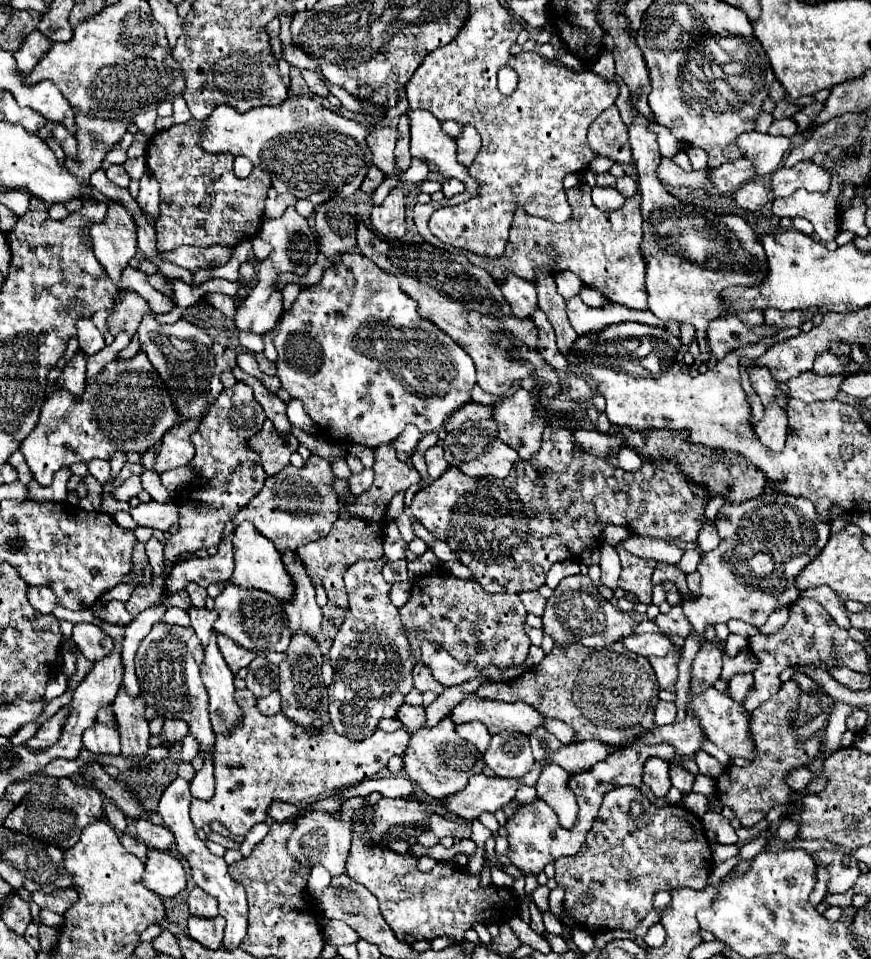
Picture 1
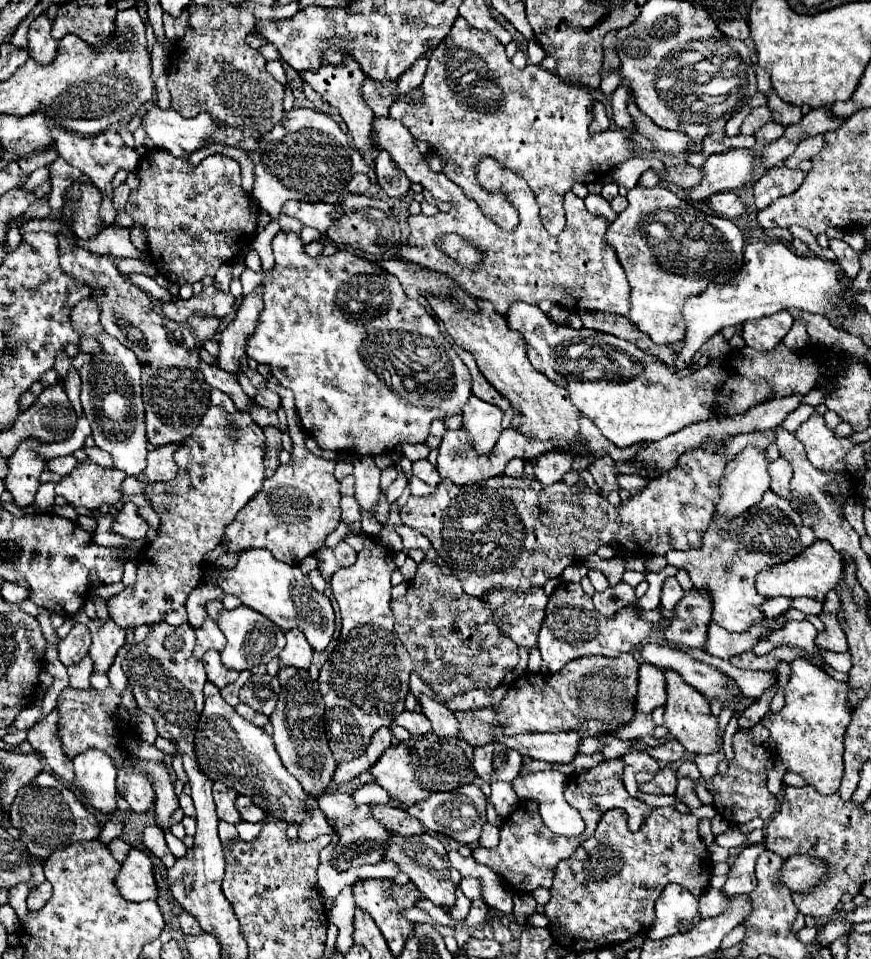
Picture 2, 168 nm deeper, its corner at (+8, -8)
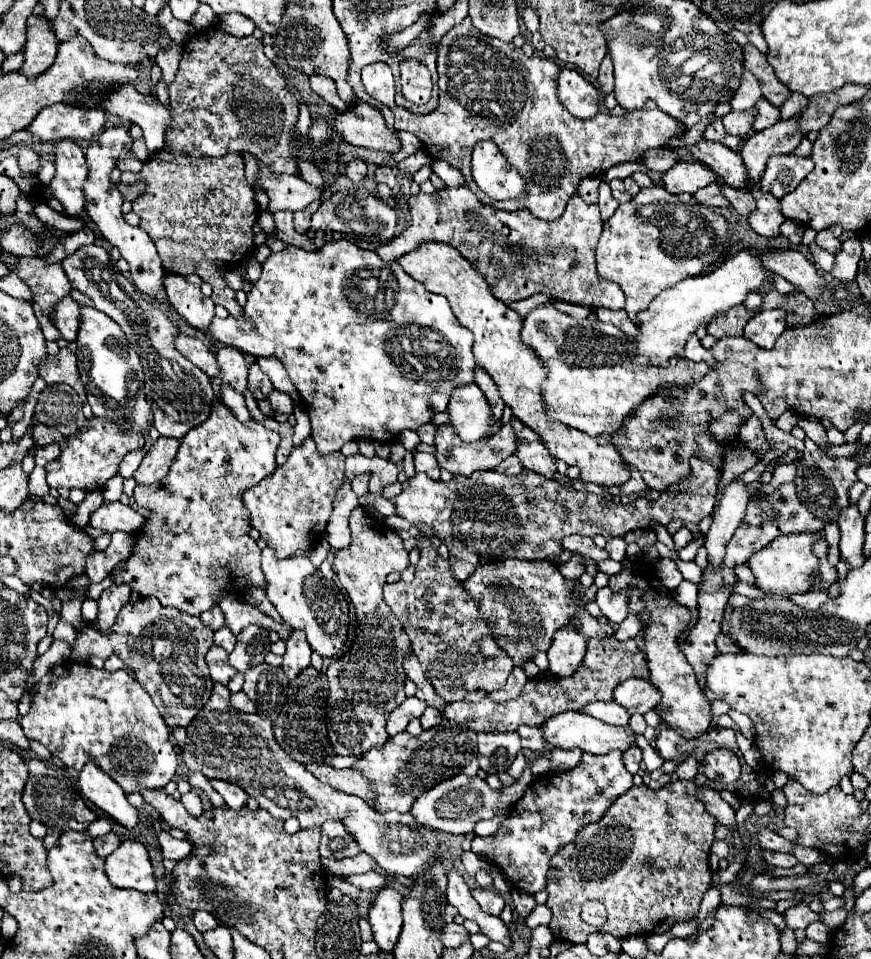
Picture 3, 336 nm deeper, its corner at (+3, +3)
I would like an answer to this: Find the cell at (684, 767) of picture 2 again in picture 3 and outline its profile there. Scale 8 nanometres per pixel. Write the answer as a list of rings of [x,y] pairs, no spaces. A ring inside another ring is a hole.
[[[687,757],[679,767],[677,767],[677,777],[681,781],[687,781],[687,779],[695,779],[697,775],[697,759],[695,757]]]

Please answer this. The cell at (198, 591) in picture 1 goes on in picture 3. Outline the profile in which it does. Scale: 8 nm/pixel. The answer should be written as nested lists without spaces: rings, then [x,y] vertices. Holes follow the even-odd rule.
[[[215,605],[215,609],[209,609],[209,611],[205,611],[203,615],[201,615],[201,621],[207,625],[207,627],[211,627],[213,631],[217,631],[217,629],[221,629],[223,625],[225,625],[225,619],[223,619],[223,613],[221,613],[221,609]]]

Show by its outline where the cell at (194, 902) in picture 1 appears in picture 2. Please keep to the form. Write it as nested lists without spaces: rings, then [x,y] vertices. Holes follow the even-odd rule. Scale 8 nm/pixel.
[[[180,912],[180,928],[184,934],[200,934],[202,932],[198,920],[194,916],[190,916],[190,912]]]

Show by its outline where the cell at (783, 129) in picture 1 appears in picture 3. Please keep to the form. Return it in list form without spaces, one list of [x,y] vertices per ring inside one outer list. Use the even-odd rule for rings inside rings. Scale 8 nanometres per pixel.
[[[759,99],[755,103],[755,121],[753,121],[753,131],[763,131],[771,125],[777,123],[779,109],[773,107],[767,99]]]

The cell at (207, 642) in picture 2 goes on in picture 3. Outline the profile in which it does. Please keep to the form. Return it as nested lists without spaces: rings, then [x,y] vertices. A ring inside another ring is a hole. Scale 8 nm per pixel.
[[[223,627],[223,629],[215,631],[215,645],[223,647],[227,653],[231,653],[235,647],[235,635],[227,627]]]

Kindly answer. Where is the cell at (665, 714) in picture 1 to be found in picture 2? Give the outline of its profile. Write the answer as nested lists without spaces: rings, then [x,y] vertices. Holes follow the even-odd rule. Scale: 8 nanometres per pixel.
[[[636,714],[630,724],[620,728],[614,736],[622,736],[622,740],[634,740],[642,736],[652,736],[656,730],[656,724],[652,722],[652,714]]]

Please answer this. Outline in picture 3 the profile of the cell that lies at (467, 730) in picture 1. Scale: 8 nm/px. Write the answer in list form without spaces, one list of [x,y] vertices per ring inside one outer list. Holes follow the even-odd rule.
[[[411,653],[411,655],[407,655],[405,657],[405,673],[407,673],[407,677],[423,691],[423,695],[425,695],[425,701],[431,705],[431,707],[435,707],[435,709],[439,709],[439,711],[443,711],[445,709],[445,701],[439,701],[439,697],[435,697],[435,691],[431,689],[431,683],[427,681],[427,677],[423,675],[423,667],[421,667],[421,663],[419,663],[419,659],[415,657],[415,653]]]

